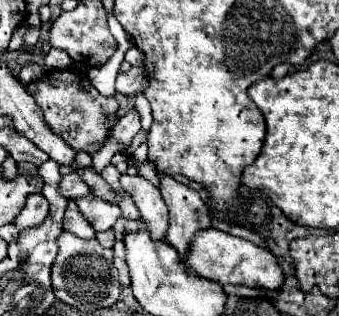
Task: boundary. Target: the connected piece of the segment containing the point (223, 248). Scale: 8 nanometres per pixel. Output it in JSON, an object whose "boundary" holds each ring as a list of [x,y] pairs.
{"boundary":[[[208,227],[208,229],[200,229],[190,247],[188,247],[188,255],[186,255],[186,263],[192,271],[196,271],[200,277],[218,281],[220,285],[232,283],[232,285],[250,285],[250,287],[266,287],[266,289],[278,289],[284,281],[284,273],[276,261],[276,257],[264,249],[254,245],[252,241],[246,241],[242,237],[234,237],[226,231]]]}

